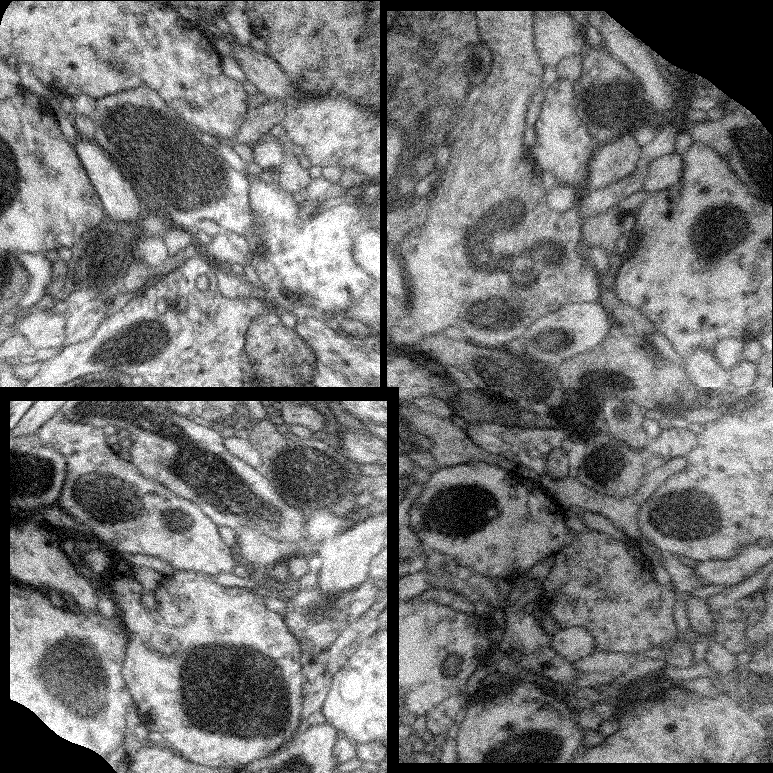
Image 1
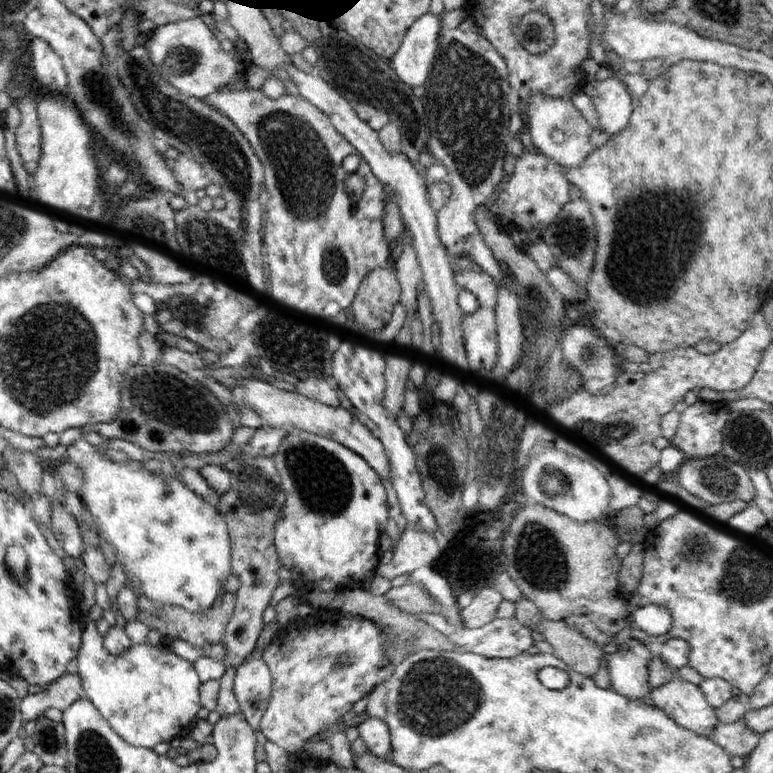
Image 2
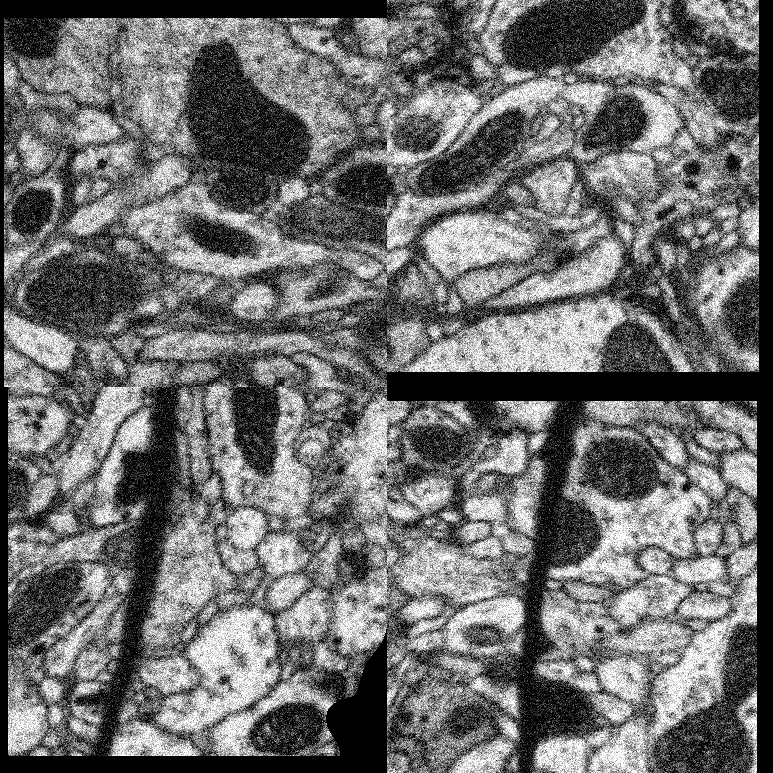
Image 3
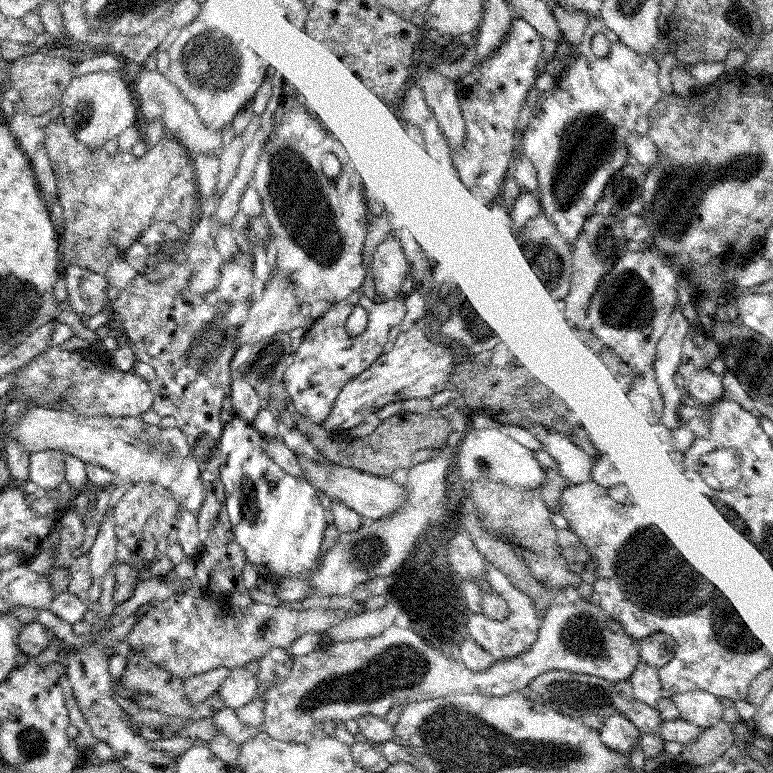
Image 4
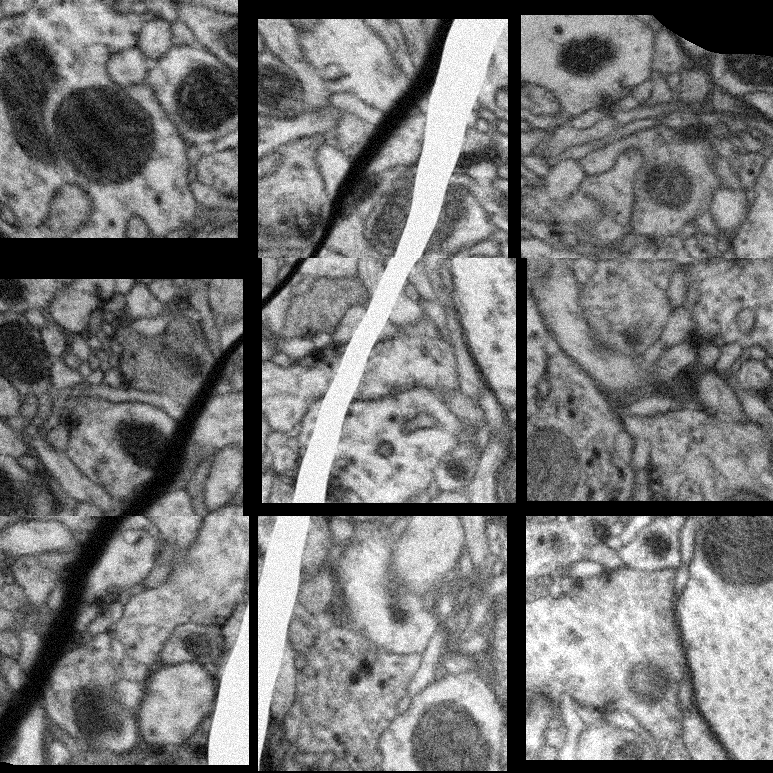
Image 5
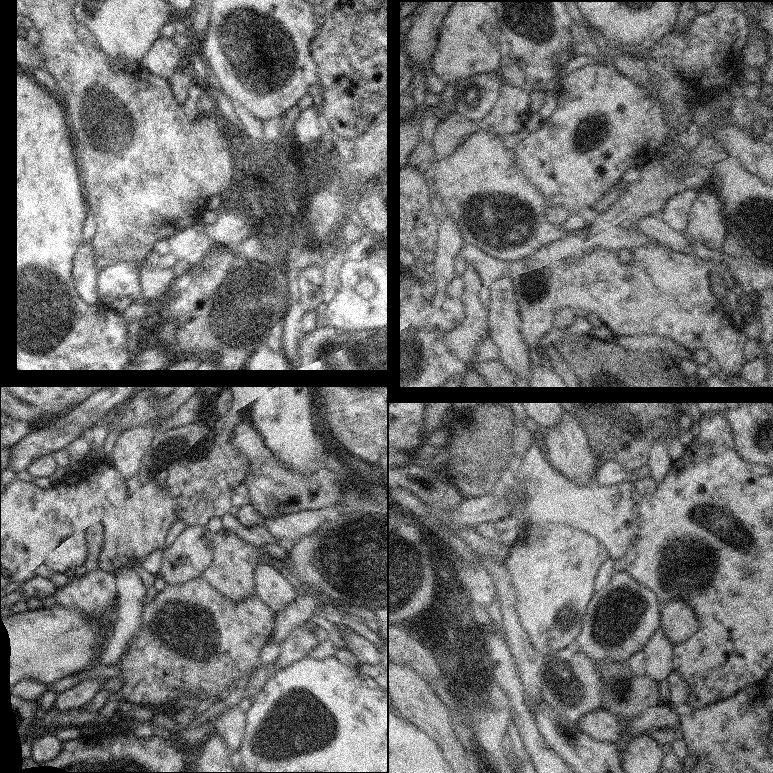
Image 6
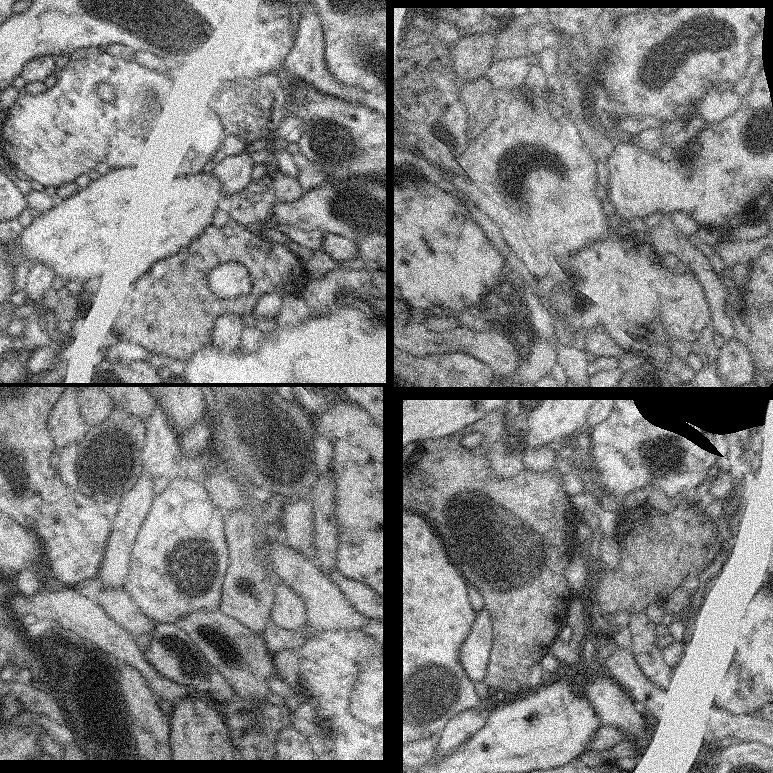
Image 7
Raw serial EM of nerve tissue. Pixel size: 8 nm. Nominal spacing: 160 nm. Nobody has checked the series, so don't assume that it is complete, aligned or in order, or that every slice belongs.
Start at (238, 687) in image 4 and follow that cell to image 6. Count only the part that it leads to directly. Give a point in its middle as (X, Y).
(270, 586)

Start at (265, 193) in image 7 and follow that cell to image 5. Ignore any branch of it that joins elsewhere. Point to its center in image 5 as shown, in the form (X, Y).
(611, 190)

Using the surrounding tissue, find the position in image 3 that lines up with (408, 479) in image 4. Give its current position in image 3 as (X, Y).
(484, 696)

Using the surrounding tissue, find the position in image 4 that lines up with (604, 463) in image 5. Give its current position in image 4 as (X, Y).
(159, 364)

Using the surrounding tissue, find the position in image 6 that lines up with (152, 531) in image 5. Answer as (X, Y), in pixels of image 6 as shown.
(512, 190)

